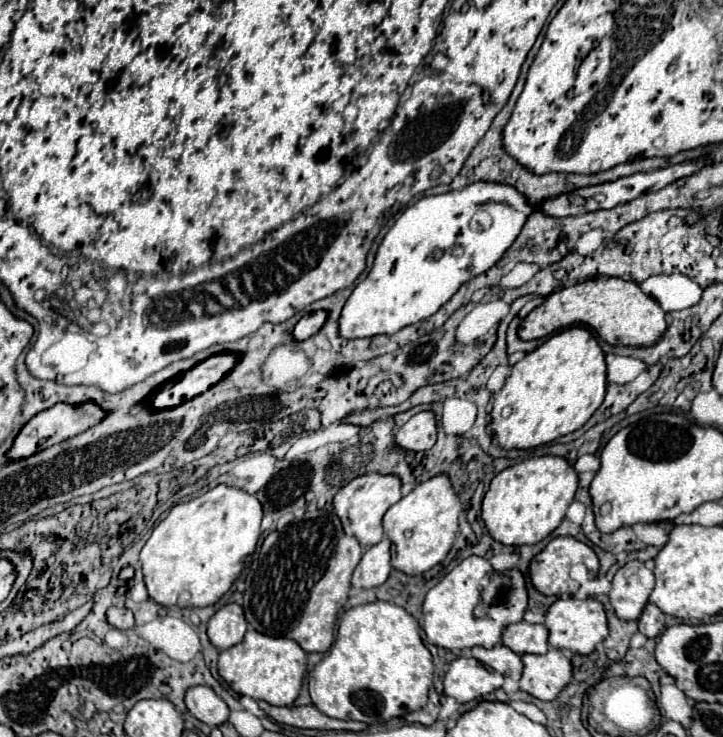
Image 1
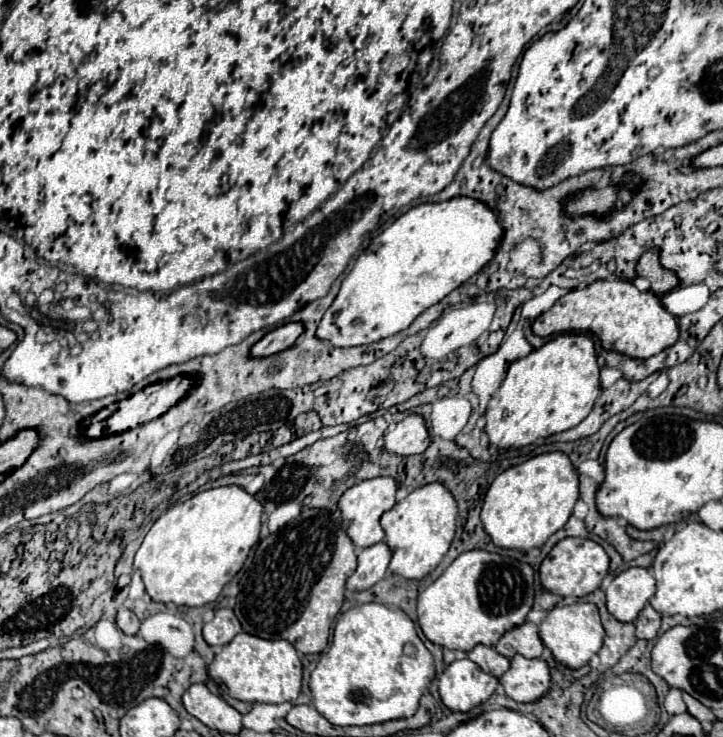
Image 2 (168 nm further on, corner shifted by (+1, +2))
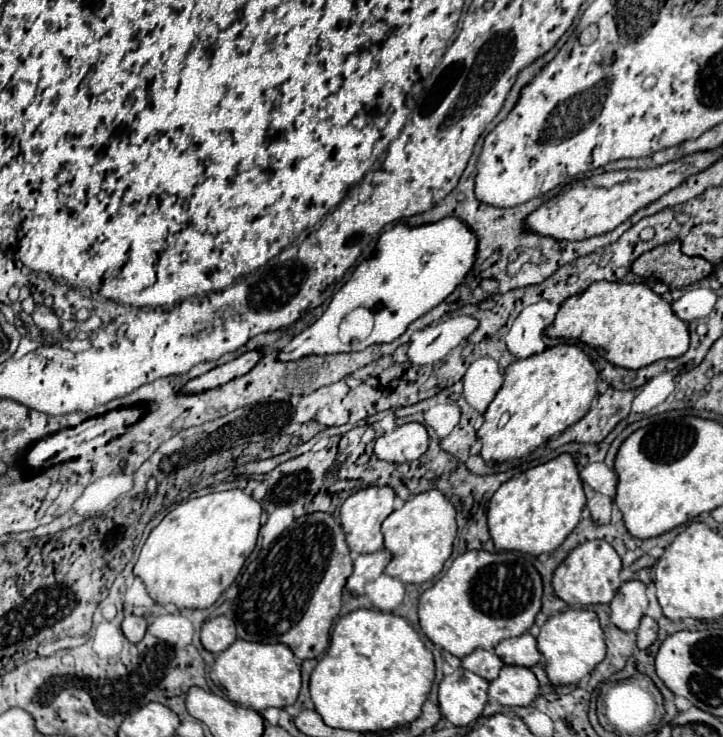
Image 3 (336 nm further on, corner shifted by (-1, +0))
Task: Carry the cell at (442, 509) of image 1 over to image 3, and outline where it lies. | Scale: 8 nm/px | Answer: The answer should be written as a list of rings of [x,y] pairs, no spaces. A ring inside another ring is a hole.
[[[430,489],[410,497],[402,509],[394,511],[382,523],[382,533],[384,545],[392,553],[392,561],[384,573],[400,579],[402,583],[424,583],[442,571],[452,553],[456,537],[456,509],[438,489]]]

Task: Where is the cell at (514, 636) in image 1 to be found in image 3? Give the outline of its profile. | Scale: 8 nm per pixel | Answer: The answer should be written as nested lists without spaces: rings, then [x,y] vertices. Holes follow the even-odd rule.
[[[530,633],[500,641],[494,651],[506,665],[534,667],[542,659],[538,645],[536,645],[536,637],[530,635]]]

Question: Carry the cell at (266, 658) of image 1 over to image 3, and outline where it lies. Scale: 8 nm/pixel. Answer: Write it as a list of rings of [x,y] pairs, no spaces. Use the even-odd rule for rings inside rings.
[[[236,639],[216,657],[210,679],[226,691],[230,701],[254,711],[264,711],[268,707],[286,707],[296,703],[300,691],[300,665],[296,663],[292,649],[284,643],[268,645]]]

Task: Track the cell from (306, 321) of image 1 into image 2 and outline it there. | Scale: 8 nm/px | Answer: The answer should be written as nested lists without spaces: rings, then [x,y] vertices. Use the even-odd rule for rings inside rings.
[[[286,323],[268,331],[258,343],[252,345],[250,357],[270,357],[294,345],[294,341],[304,333],[302,323]]]

